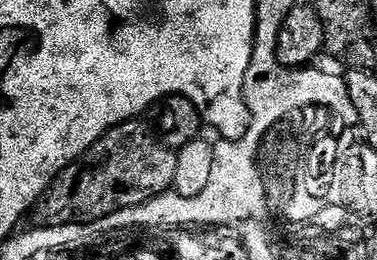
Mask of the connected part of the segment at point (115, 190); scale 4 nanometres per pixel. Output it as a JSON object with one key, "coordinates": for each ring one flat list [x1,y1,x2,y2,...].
{"coordinates":[[125,122,112,128,102,138,92,143,91,148,75,160,73,164,61,168,52,180,52,184,44,191,43,196,36,201,34,213,35,223,40,226,55,226,58,224,79,224,95,222,108,217,112,212,120,212,123,208,133,208,153,200,163,192,172,188,174,170,176,169,176,152,164,145,164,141,156,135,147,123]]}

